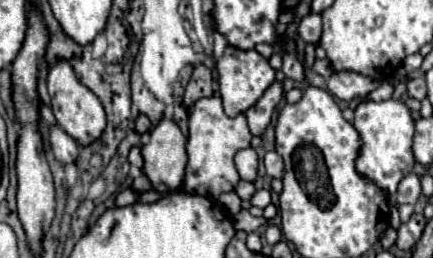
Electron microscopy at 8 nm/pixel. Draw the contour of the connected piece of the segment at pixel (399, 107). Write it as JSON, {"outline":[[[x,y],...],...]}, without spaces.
{"outline":[[[385,99],[385,101],[365,101],[355,109],[353,127],[359,131],[363,139],[363,149],[357,157],[357,171],[367,179],[375,181],[383,191],[395,193],[399,181],[413,171],[415,159],[411,151],[413,143],[413,117],[411,109],[401,99]]]}

